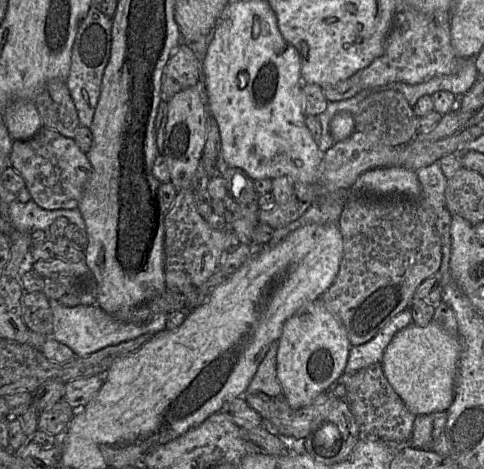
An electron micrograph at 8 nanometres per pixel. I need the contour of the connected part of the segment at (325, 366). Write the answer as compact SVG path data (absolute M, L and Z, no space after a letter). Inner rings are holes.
M320 298L303 305L283 325L278 339L276 374L282 396L294 409L308 406L343 373L351 349L342 324L329 313Z

